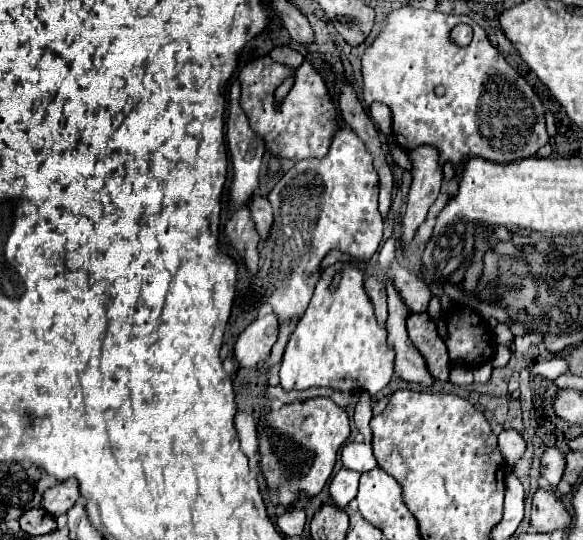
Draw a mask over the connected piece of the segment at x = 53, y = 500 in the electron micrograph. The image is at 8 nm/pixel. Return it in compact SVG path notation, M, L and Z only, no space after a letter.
M65 479L43 493L43 507L53 517L59 517L61 513L69 511L77 503L79 497L81 493L79 493L77 479Z

